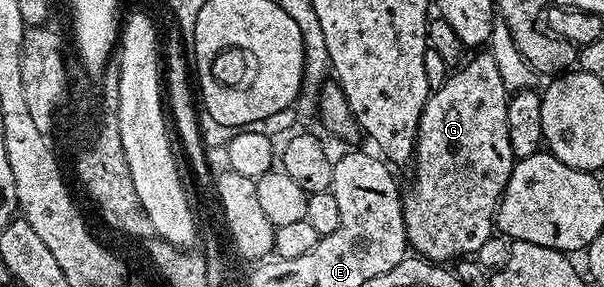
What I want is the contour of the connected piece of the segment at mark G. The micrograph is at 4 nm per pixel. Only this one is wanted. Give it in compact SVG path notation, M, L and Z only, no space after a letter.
M491 52L476 53L479 54L471 62L468 60L462 67L456 68L447 82L428 96L415 140L415 178L411 181L411 190L408 193L406 190L401 197L407 244L418 256L432 263L451 263L456 259L470 258L490 239L491 229L493 233L496 228L495 211L517 160L513 147L509 147L509 93L501 81Z

